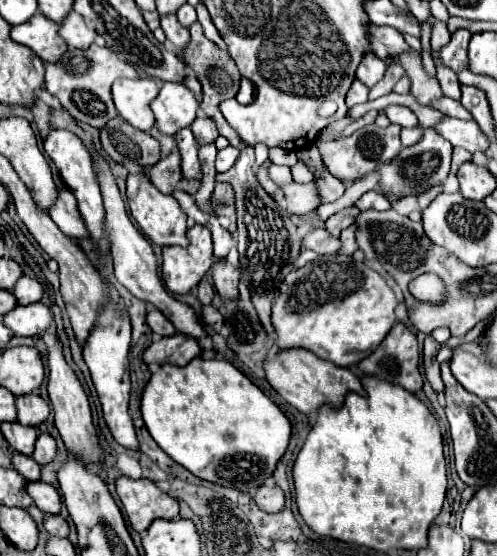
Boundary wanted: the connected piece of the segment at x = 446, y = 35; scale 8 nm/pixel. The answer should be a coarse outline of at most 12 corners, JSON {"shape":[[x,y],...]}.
{"shape":[[434,16],[428,20],[432,28],[432,54],[442,50],[450,42],[450,32],[446,24],[436,20]]}

